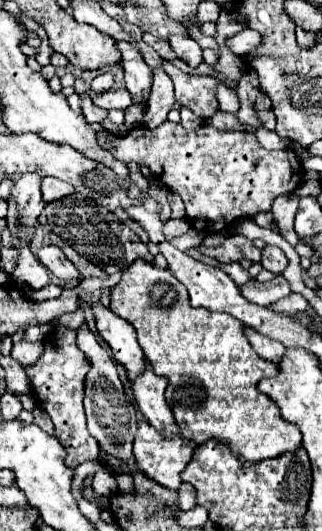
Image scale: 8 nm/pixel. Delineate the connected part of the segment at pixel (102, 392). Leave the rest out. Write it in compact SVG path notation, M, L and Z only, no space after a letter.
M81 325L77 329L77 347L85 353L85 357L91 363L91 369L85 377L85 413L87 413L87 427L89 433L99 441L101 449L127 461L129 465L135 465L135 457L131 451L131 443L137 431L137 409L131 403L129 395L125 395L123 383L117 375L115 363L109 357L109 353L101 347L101 343L95 339L95 333L87 329L87 325Z

